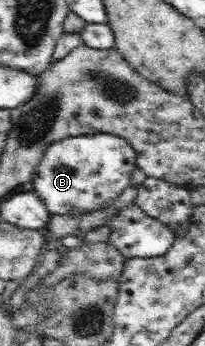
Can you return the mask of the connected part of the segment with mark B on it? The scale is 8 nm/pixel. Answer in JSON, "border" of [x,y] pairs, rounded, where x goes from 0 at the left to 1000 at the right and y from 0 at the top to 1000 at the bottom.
{"border":[[[376,390],[356,396],[317,396],[298,408],[239,413],[190,477],[161,494],[151,529],[161,549],[200,581],[229,595],[229,607],[249,621],[307,621],[322,616],[356,616],[366,607],[405,610],[410,616],[444,616],[502,598],[537,598],[551,592],[561,575],[600,558],[615,540],[629,540],[629,517],[639,500],[663,486],[663,454],[649,422],[585,390]]]}

